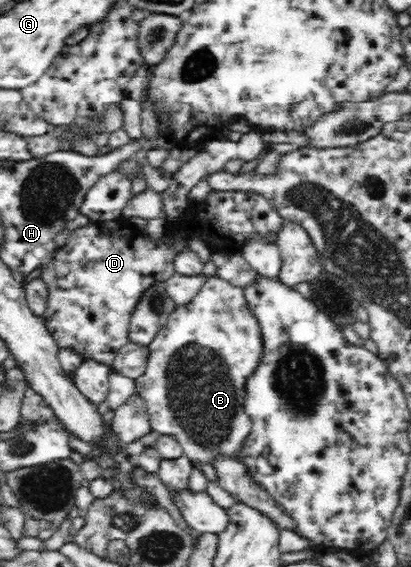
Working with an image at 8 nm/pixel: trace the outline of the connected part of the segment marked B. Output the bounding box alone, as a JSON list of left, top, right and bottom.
[136,276,262,463]

